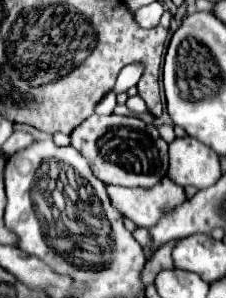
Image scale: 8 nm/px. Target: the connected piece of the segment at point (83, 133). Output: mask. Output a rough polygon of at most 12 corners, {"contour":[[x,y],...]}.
{"contour":[[93,114],[71,146],[105,184],[149,188],[169,144],[135,116]]}

